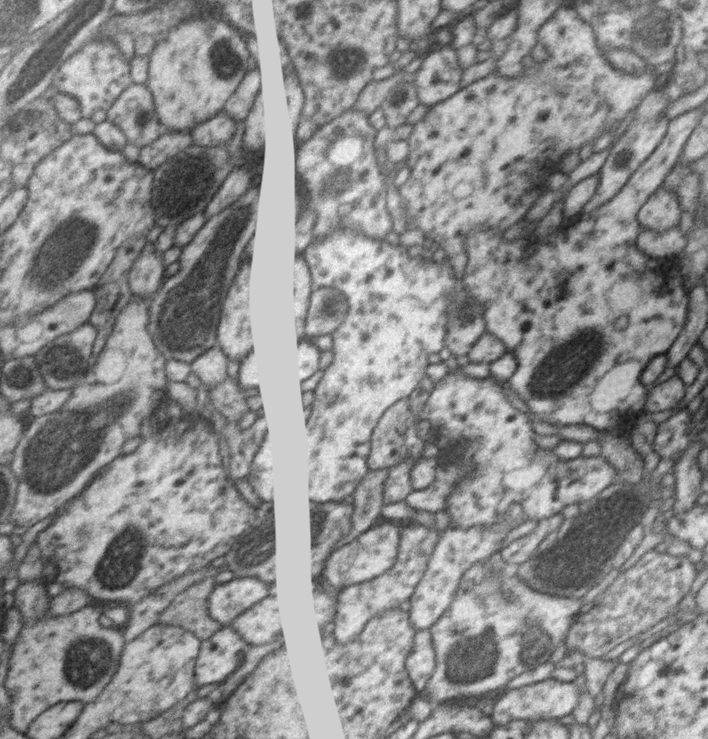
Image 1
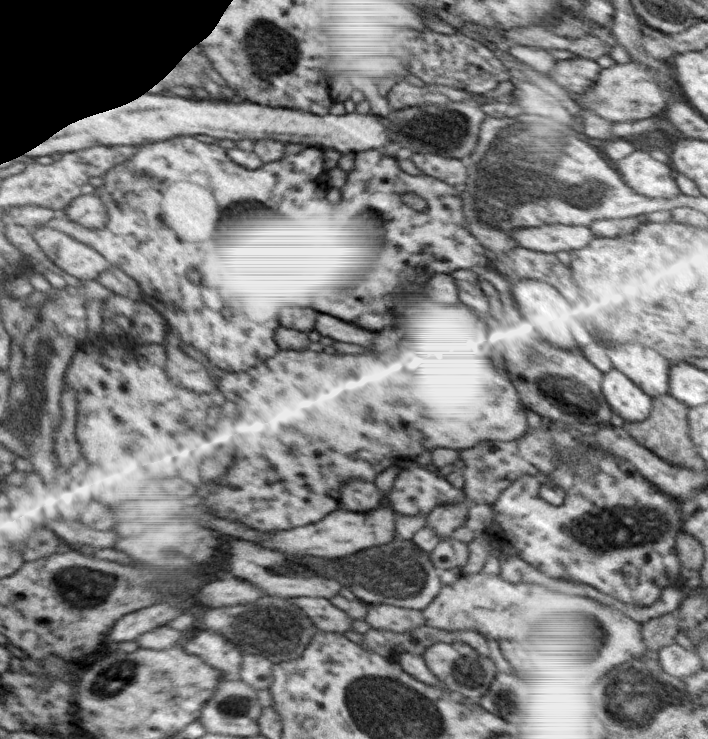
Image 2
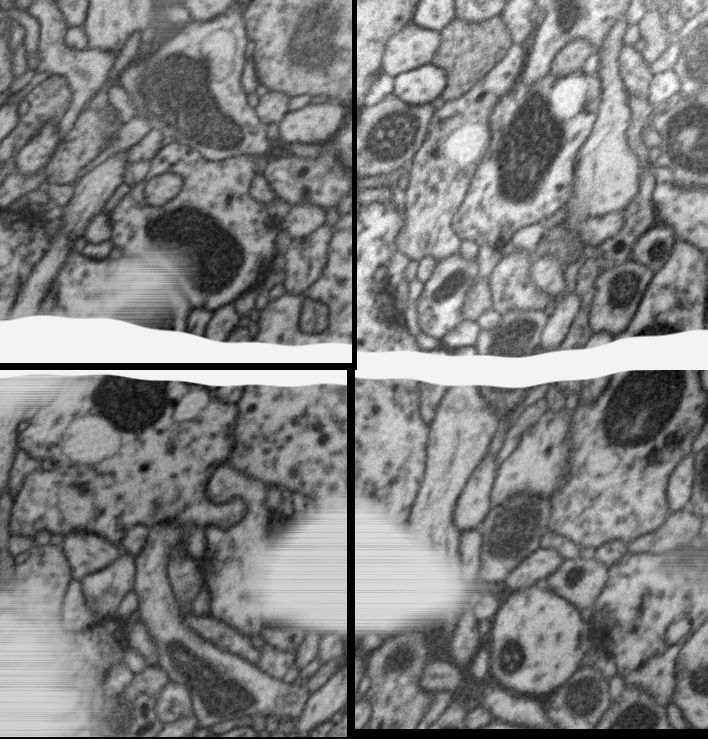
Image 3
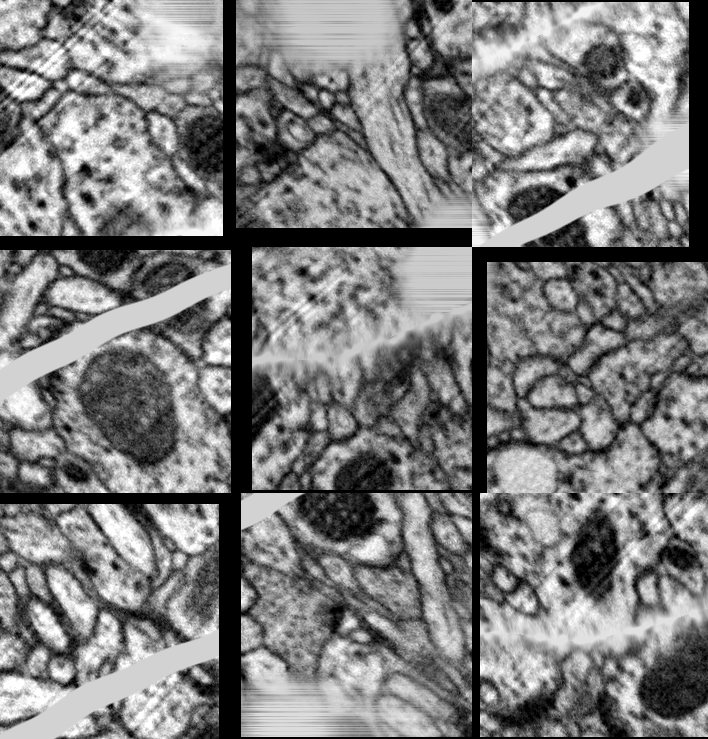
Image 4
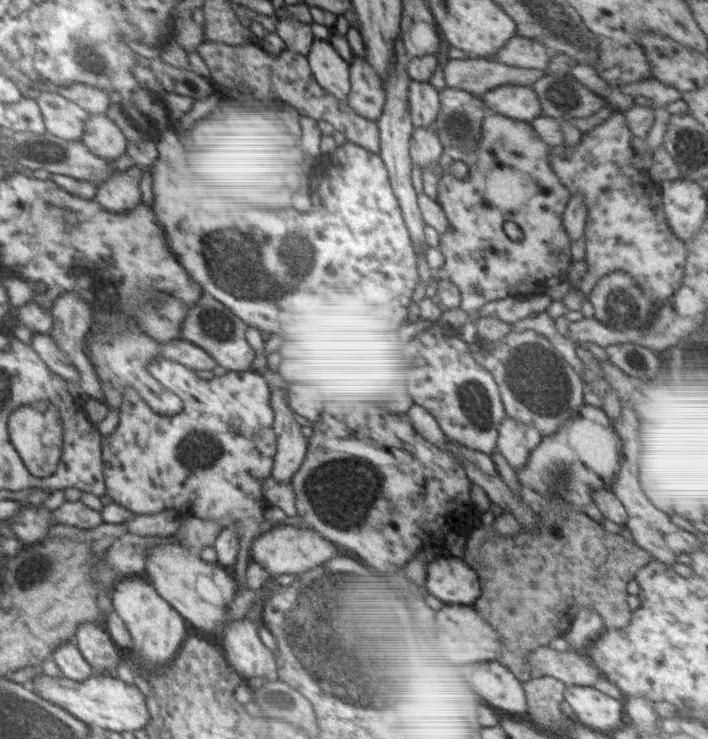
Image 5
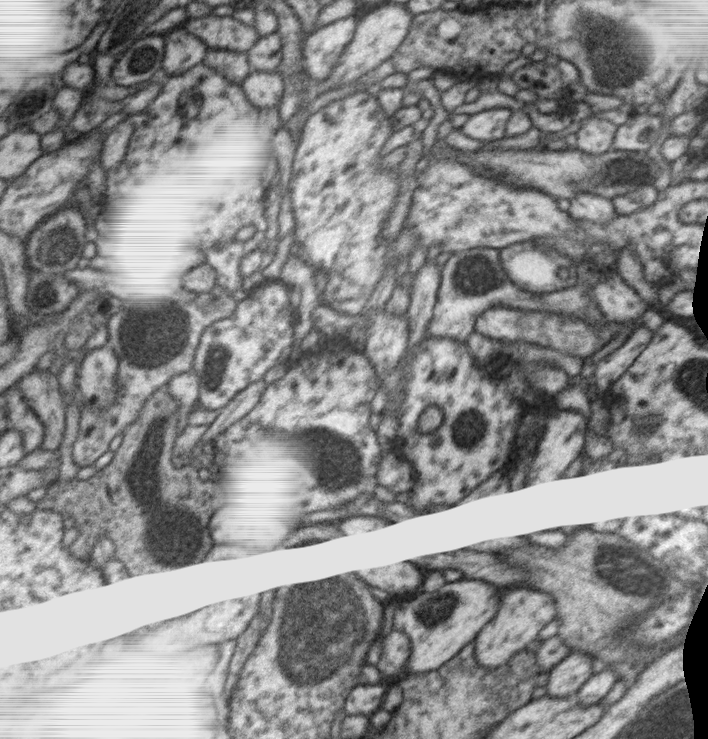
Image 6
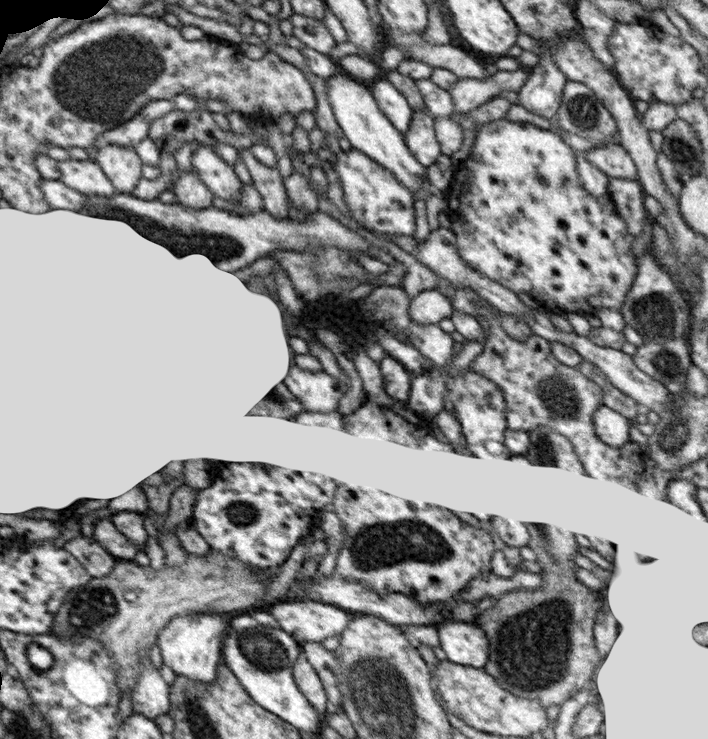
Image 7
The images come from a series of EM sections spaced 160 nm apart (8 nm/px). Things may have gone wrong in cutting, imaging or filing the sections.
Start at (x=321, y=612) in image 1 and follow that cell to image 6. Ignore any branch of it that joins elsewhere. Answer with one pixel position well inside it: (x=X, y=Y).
(x=229, y=611)

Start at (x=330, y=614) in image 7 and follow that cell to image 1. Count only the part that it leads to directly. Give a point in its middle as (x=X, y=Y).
(x=373, y=552)

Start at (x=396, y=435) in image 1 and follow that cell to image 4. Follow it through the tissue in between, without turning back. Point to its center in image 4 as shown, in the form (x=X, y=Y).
(x=346, y=380)

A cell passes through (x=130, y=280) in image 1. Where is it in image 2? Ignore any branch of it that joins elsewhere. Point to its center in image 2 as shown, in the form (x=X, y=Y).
(x=387, y=618)

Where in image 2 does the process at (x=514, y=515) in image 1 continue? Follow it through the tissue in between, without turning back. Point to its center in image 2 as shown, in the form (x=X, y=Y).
(x=554, y=239)

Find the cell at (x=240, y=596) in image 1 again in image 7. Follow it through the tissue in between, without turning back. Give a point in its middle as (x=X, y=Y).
(x=467, y=644)

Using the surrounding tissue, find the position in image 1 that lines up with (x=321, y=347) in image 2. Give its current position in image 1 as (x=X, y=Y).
(x=450, y=354)

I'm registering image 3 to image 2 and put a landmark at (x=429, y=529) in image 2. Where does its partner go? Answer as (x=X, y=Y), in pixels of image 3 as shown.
(x=471, y=305)

